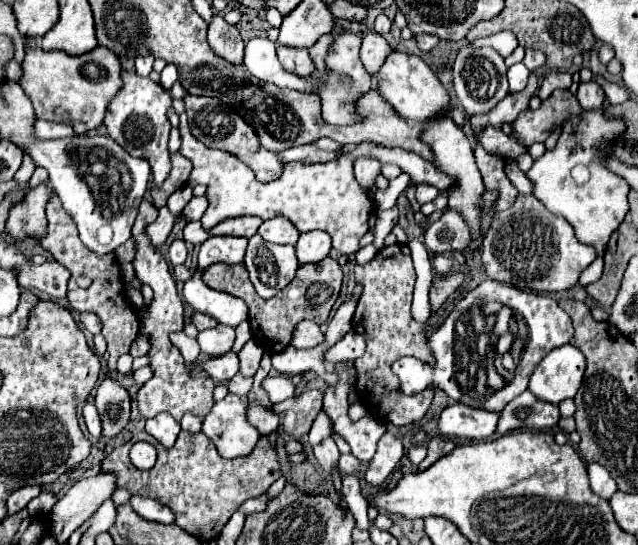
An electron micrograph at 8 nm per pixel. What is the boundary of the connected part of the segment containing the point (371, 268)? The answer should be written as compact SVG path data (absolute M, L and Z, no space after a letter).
M392 245L384 247L376 253L376 257L360 267L356 265L356 281L364 283L364 291L358 299L356 315L354 315L354 329L364 337L366 341L366 353L356 359L356 369L358 369L358 381L356 389L362 397L374 397L374 399L364 399L370 403L370 407L380 413L382 421L392 421L394 425L408 425L424 417L428 411L434 389L426 389L420 393L420 397L406 397L396 385L396 377L392 377L390 365L404 357L420 357L428 361L428 345L426 345L426 333L424 325L414 321L410 315L410 303L412 303L414 283L416 283L416 273L410 257L408 245Z

